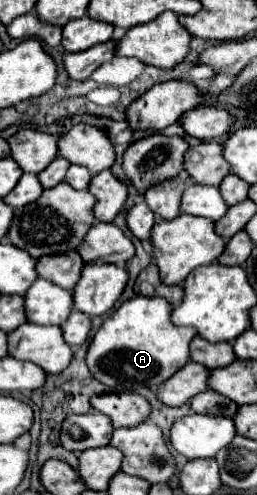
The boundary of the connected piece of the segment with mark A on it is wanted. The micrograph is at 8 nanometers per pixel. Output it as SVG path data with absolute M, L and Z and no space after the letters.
M136 295L122 303L96 331L86 363L92 375L112 389L124 389L138 395L144 395L152 405L150 421L164 429L166 437L170 425L180 417L190 413L190 407L168 407L158 401L156 391L162 381L170 379L178 369L190 361L190 341L196 335L194 327L176 327L170 321L172 307L164 297L144 297Z

